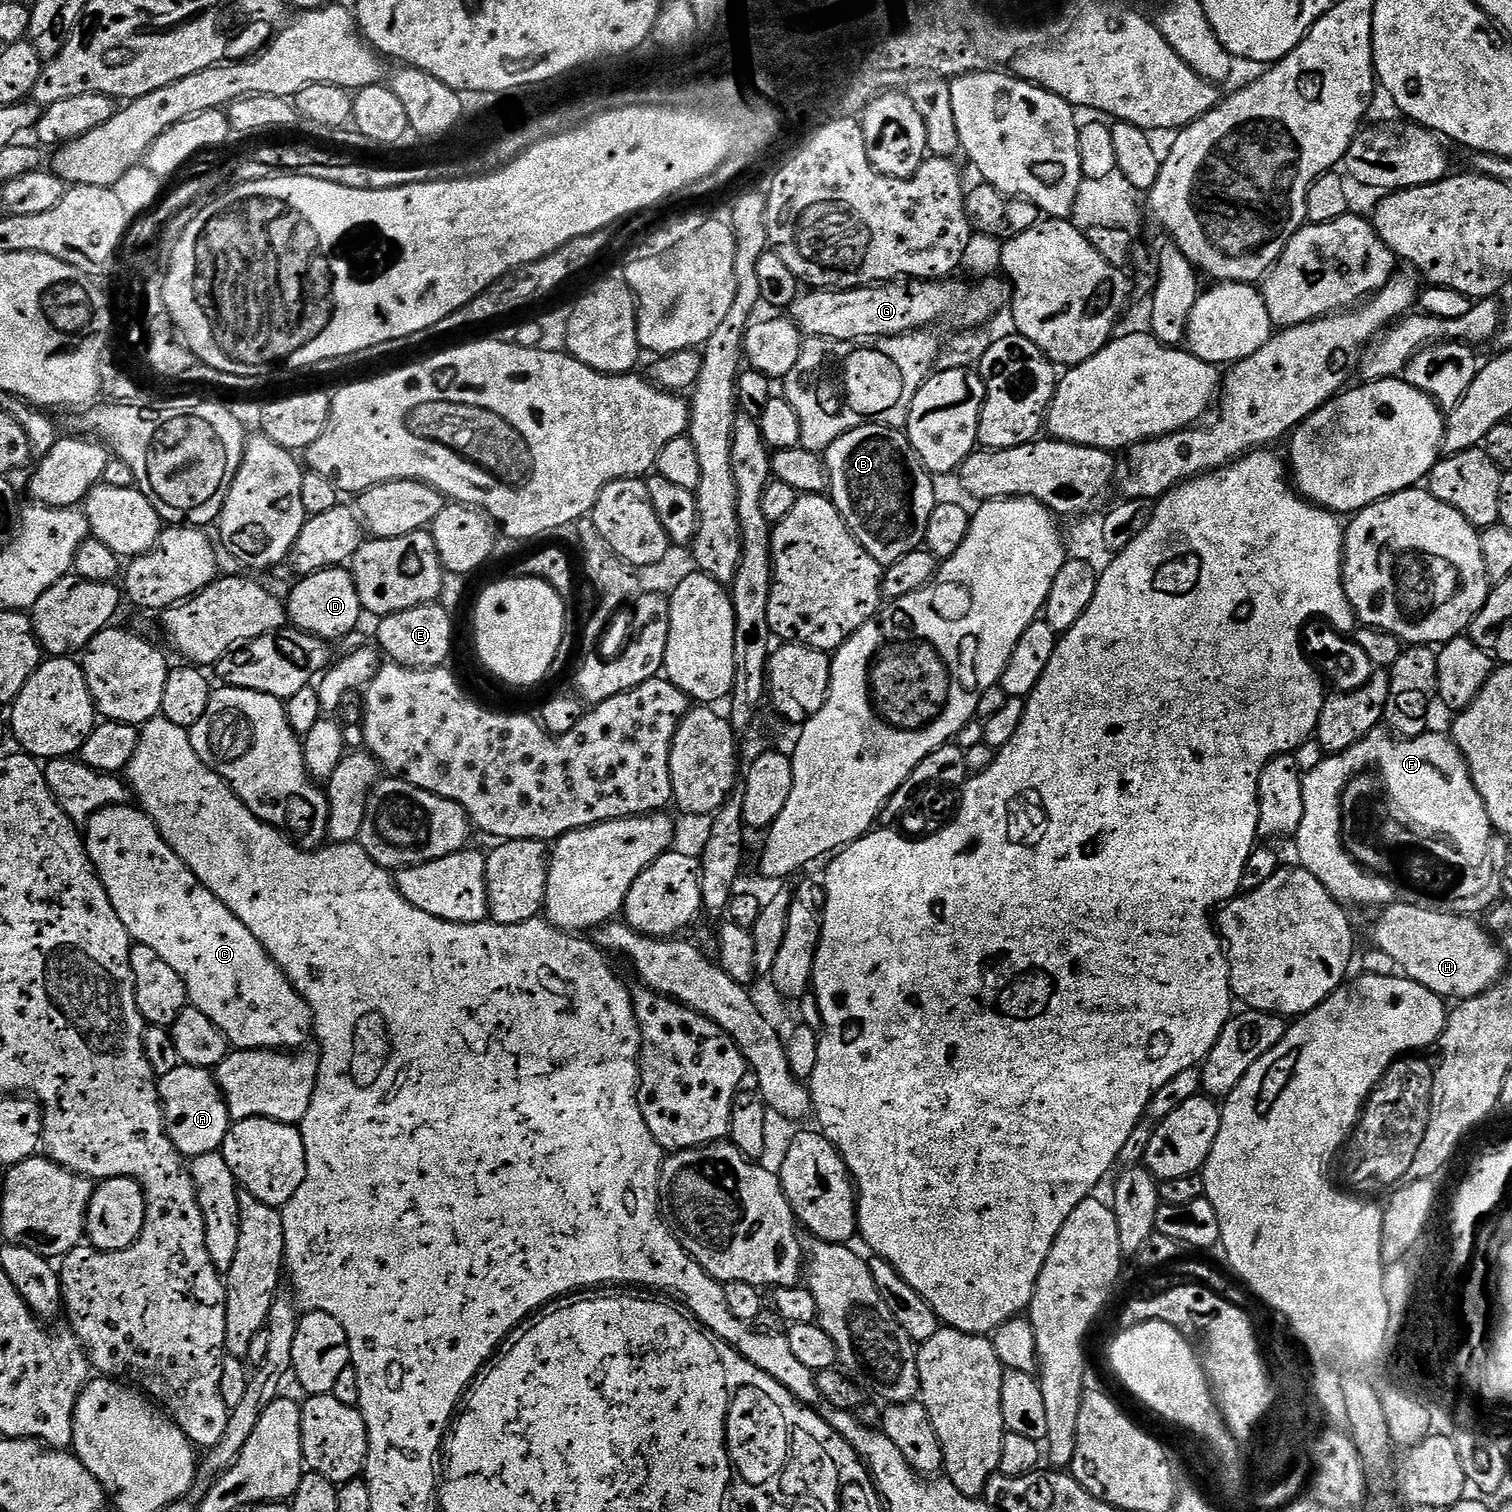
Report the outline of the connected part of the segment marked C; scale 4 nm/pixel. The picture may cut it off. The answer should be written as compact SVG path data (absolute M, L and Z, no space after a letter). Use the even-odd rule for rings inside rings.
M131 803L111 804L95 812L93 816L89 816L86 827L88 827L88 832L86 828L83 833L84 845L88 847L90 862L96 867L102 886L110 898L110 906L114 906L118 918L122 918L122 926L126 926L126 930L133 941L142 946L150 946L150 950L154 950L154 954L158 954L158 958L162 958L162 962L166 962L166 966L171 966L174 974L178 974L182 978L182 982L188 987L189 1005L198 1009L210 1022L214 1022L214 1026L228 1040L233 1049L301 1049L305 1045L303 1044L304 1039L307 1036L309 1039L310 1029L313 1027L310 1006L301 998L293 984L285 978L283 970L272 961L272 955L264 949L262 942L258 942L258 938L254 938L254 934L250 934L250 930L246 930L246 926L242 926L242 922L238 922L238 918L234 913L222 901L214 898L214 894L210 894L210 890L206 890L206 886L202 886L202 882L198 882L198 878L188 869L186 862L182 862L182 858L178 858L178 854L174 854L172 847L162 838L155 822L139 807L133 806Z

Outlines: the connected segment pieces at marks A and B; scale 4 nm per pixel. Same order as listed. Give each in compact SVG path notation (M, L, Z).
M180 1063L170 1070L170 1074L159 1077L158 1087L160 1105L164 1111L164 1129L181 1157L191 1158L223 1149L230 1117L224 1095L209 1069Z
M859 424L854 430L838 437L822 456L828 469L830 499L840 511L854 538L878 563L887 566L906 554L917 551L924 544L930 514L938 503L933 473L925 468L920 455L912 449L907 435L899 428L885 424Z

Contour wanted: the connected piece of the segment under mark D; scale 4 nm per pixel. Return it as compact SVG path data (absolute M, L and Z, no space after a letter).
M347 567L324 568L309 576L297 579L286 601L291 627L301 628L320 640L339 642L344 636L361 627L362 609L356 583Z

